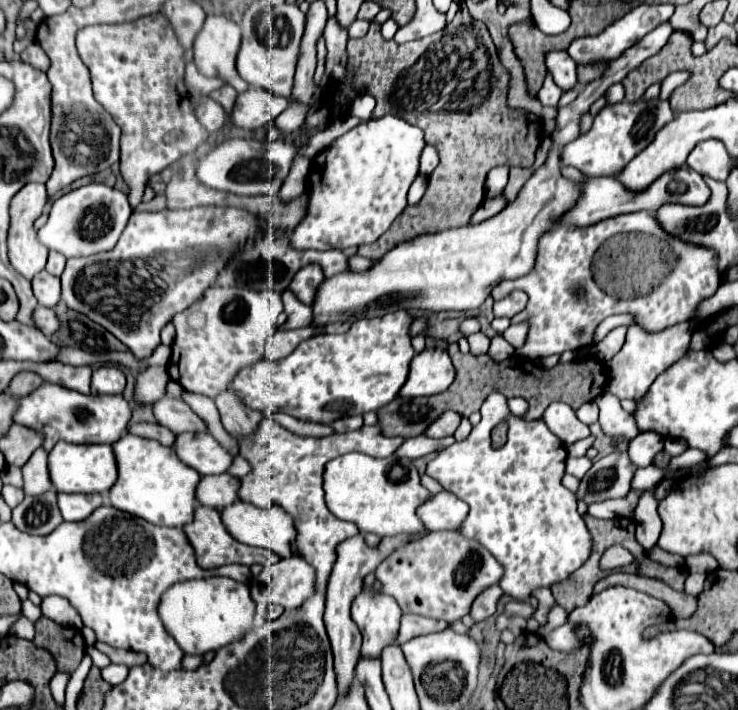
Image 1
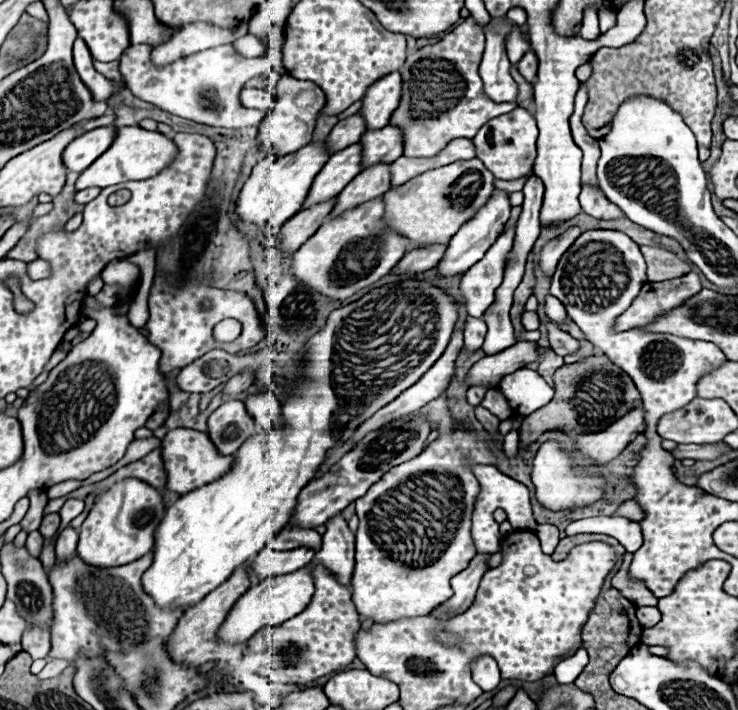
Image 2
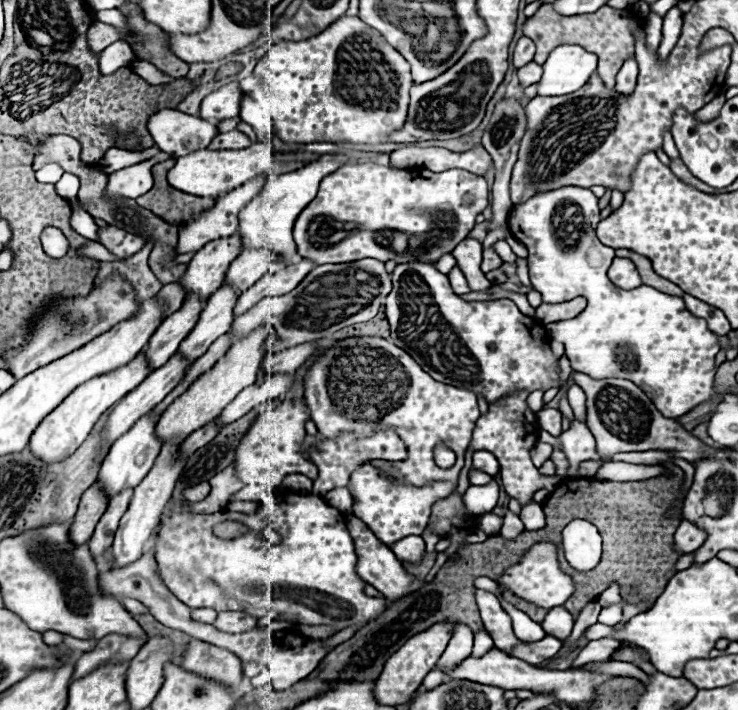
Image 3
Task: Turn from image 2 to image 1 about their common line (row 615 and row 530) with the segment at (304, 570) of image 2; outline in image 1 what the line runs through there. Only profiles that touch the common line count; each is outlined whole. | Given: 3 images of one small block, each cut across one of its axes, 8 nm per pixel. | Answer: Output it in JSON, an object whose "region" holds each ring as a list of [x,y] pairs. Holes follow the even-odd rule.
{"region":[[[240,500],[240,502],[222,510],[222,520],[224,520],[224,526],[230,532],[230,536],[242,544],[250,544],[256,548],[268,548],[268,550],[276,552],[280,558],[298,556],[298,550],[294,550],[294,538],[298,534],[294,530],[294,520],[280,506],[258,508],[254,504]]]}

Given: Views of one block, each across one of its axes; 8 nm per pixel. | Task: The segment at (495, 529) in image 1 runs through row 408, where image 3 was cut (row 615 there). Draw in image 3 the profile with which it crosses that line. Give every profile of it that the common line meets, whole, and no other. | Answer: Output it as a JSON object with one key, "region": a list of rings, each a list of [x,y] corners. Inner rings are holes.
{"region":[[[476,590],[476,602],[480,608],[480,616],[484,622],[484,628],[490,632],[494,646],[504,652],[512,652],[514,646],[520,644],[520,640],[514,636],[512,620],[500,605],[500,600],[494,592],[488,590]]]}

